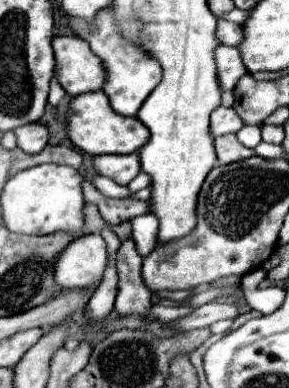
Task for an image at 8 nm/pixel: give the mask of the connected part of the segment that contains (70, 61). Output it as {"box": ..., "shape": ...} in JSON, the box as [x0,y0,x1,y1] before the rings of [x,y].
{"box":[53,35,107,97],"shape":[[[75,35],[55,37],[53,51],[59,65],[59,83],[71,97],[103,89],[107,81],[105,65],[85,39]]]}

